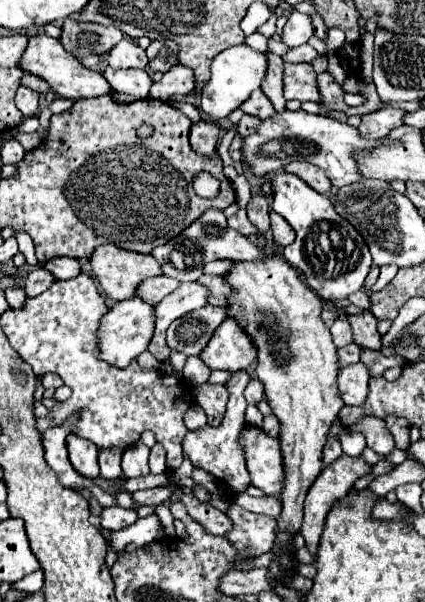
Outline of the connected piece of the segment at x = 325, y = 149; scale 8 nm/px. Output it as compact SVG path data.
M303 109L299 111L283 111L275 113L273 117L265 119L261 127L243 139L243 161L249 165L249 171L255 177L265 177L269 173L277 173L291 161L309 161L317 167L321 167L329 181L335 187L349 185L353 181L363 179L357 173L357 165L351 157L353 151L365 151L365 149L375 149L383 141L365 141L355 127L349 127L347 123L341 123L333 117L327 115L313 115L305 113Z

